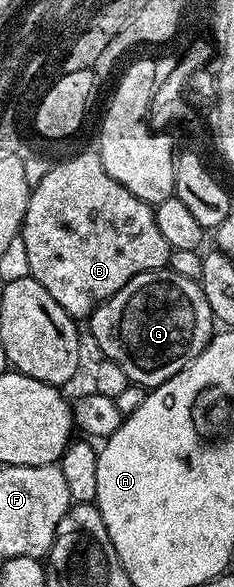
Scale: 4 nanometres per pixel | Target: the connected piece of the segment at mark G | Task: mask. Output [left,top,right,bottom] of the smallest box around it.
[86,267,214,387]

